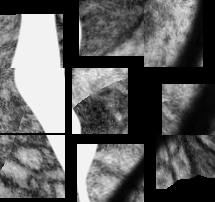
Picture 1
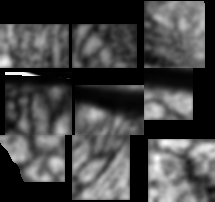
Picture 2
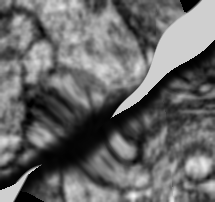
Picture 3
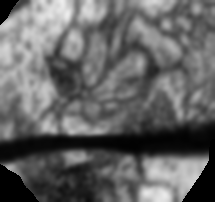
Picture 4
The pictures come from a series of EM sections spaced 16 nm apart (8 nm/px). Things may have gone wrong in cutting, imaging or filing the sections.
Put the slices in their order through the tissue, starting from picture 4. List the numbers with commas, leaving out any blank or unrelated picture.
4, 3, 2, 1

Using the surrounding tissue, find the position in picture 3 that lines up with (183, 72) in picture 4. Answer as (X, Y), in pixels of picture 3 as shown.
(155, 162)

